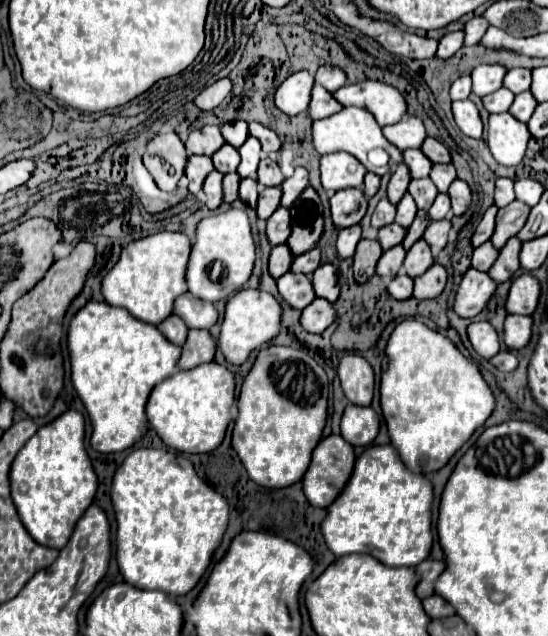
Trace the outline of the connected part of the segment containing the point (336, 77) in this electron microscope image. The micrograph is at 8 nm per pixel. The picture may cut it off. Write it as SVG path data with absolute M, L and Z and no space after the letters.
M324 65L324 67L320 67L320 69L316 71L314 79L316 79L318 85L322 85L322 87L324 87L326 91L330 91L330 93L334 93L336 89L340 89L340 87L346 83L344 71L338 69L338 67L334 67L334 65Z

